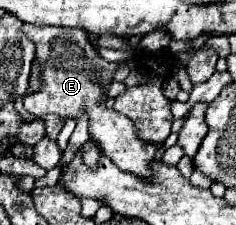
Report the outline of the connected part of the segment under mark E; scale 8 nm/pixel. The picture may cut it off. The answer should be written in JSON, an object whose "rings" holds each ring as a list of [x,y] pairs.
{"rings":[[[23,24],[21,32],[35,44],[35,62],[41,68],[41,88],[23,98],[25,110],[33,116],[57,114],[73,120],[87,114],[91,140],[95,140],[121,170],[147,178],[149,162],[153,162],[157,148],[137,136],[137,128],[127,116],[121,116],[113,108],[105,106],[109,98],[107,88],[113,82],[119,62],[107,62],[101,58],[99,50],[89,42],[89,34],[81,32],[79,28]]]}

